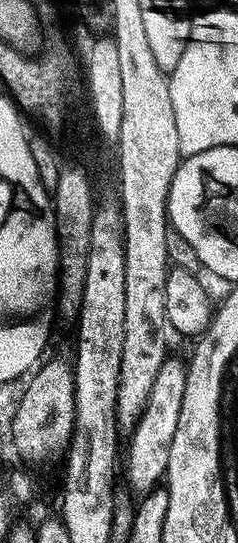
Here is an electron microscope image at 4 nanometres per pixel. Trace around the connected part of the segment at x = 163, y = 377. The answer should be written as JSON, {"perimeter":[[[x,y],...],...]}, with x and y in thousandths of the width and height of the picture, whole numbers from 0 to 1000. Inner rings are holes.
{"perimeter":[[[718,656],[702,659],[655,696],[655,709],[626,737],[609,766],[559,794],[555,825],[538,836],[538,884],[588,910],[634,908],[689,882],[718,853],[723,820],[756,781],[773,726],[786,722],[794,672],[782,663]]]}

